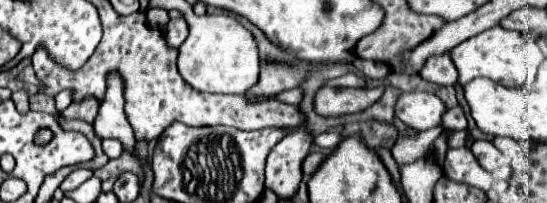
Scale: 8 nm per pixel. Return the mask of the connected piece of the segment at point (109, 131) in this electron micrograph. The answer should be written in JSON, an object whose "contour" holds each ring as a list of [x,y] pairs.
{"contour":[[[117,71],[107,73],[107,93],[105,93],[105,99],[103,99],[101,107],[99,107],[99,115],[97,115],[97,119],[95,119],[93,123],[93,128],[99,139],[109,139],[109,137],[119,139],[119,141],[123,143],[123,149],[139,159],[139,155],[137,155],[137,151],[135,151],[137,139],[135,139],[133,127],[131,127],[131,123],[127,121],[127,115],[125,115],[125,111],[123,111],[123,107],[125,107],[123,89],[125,89],[125,87],[123,87],[123,77],[121,77]]]}

